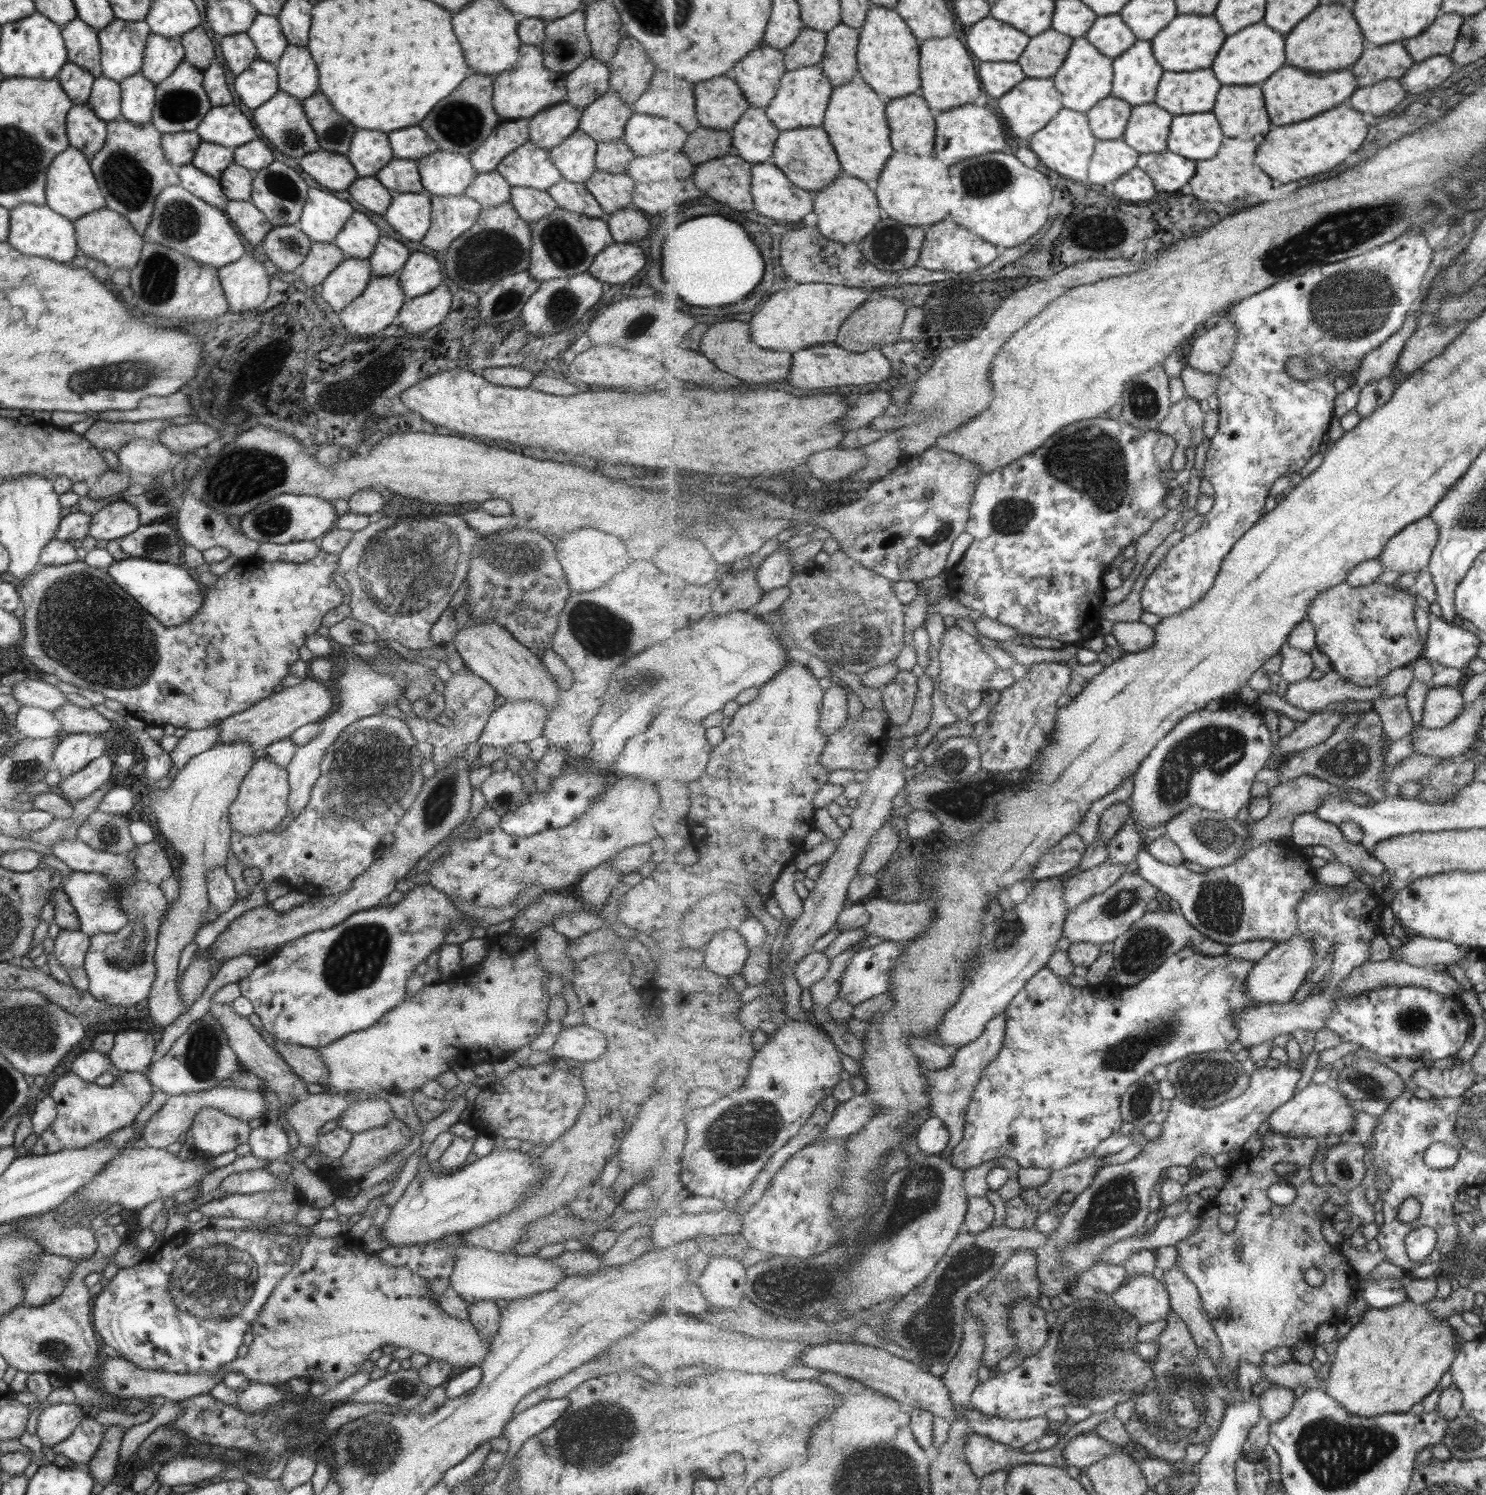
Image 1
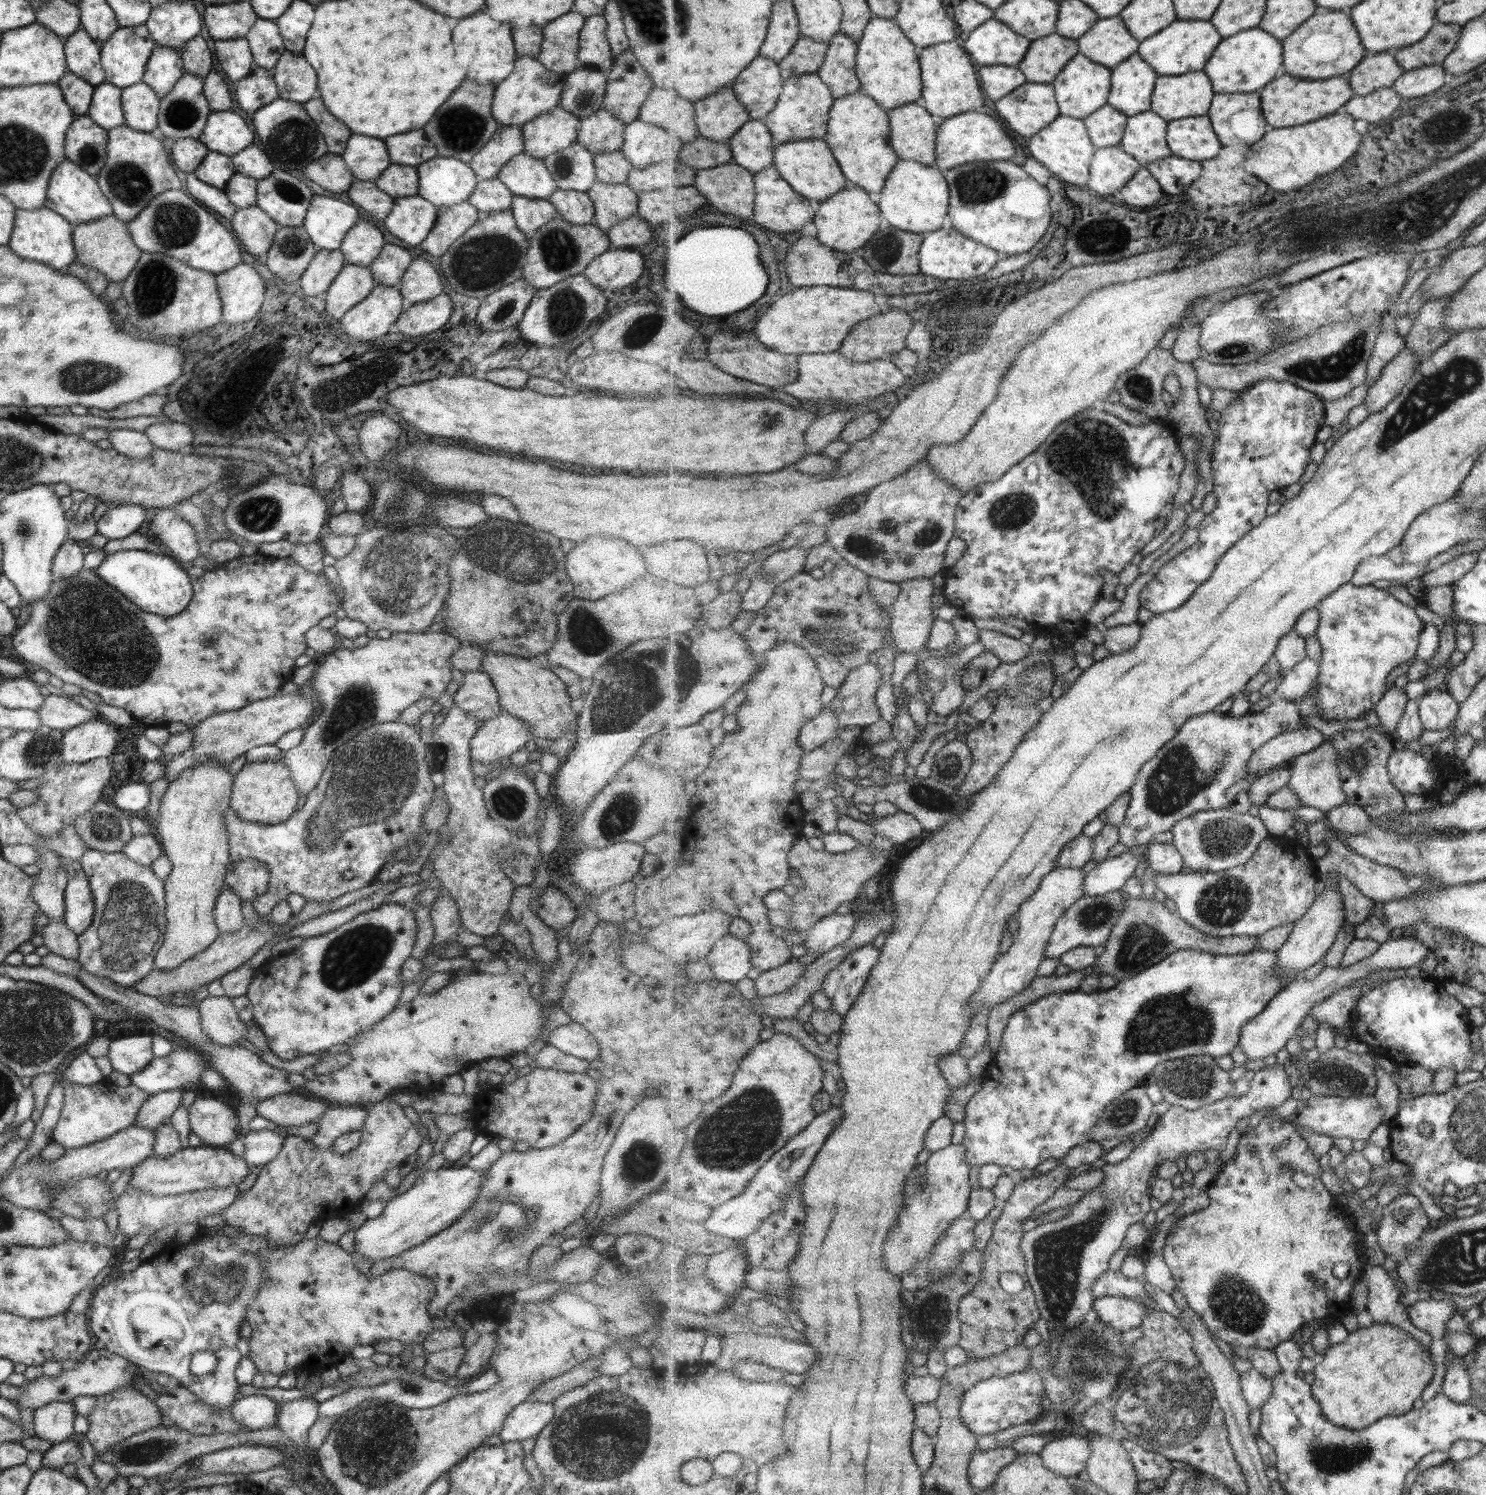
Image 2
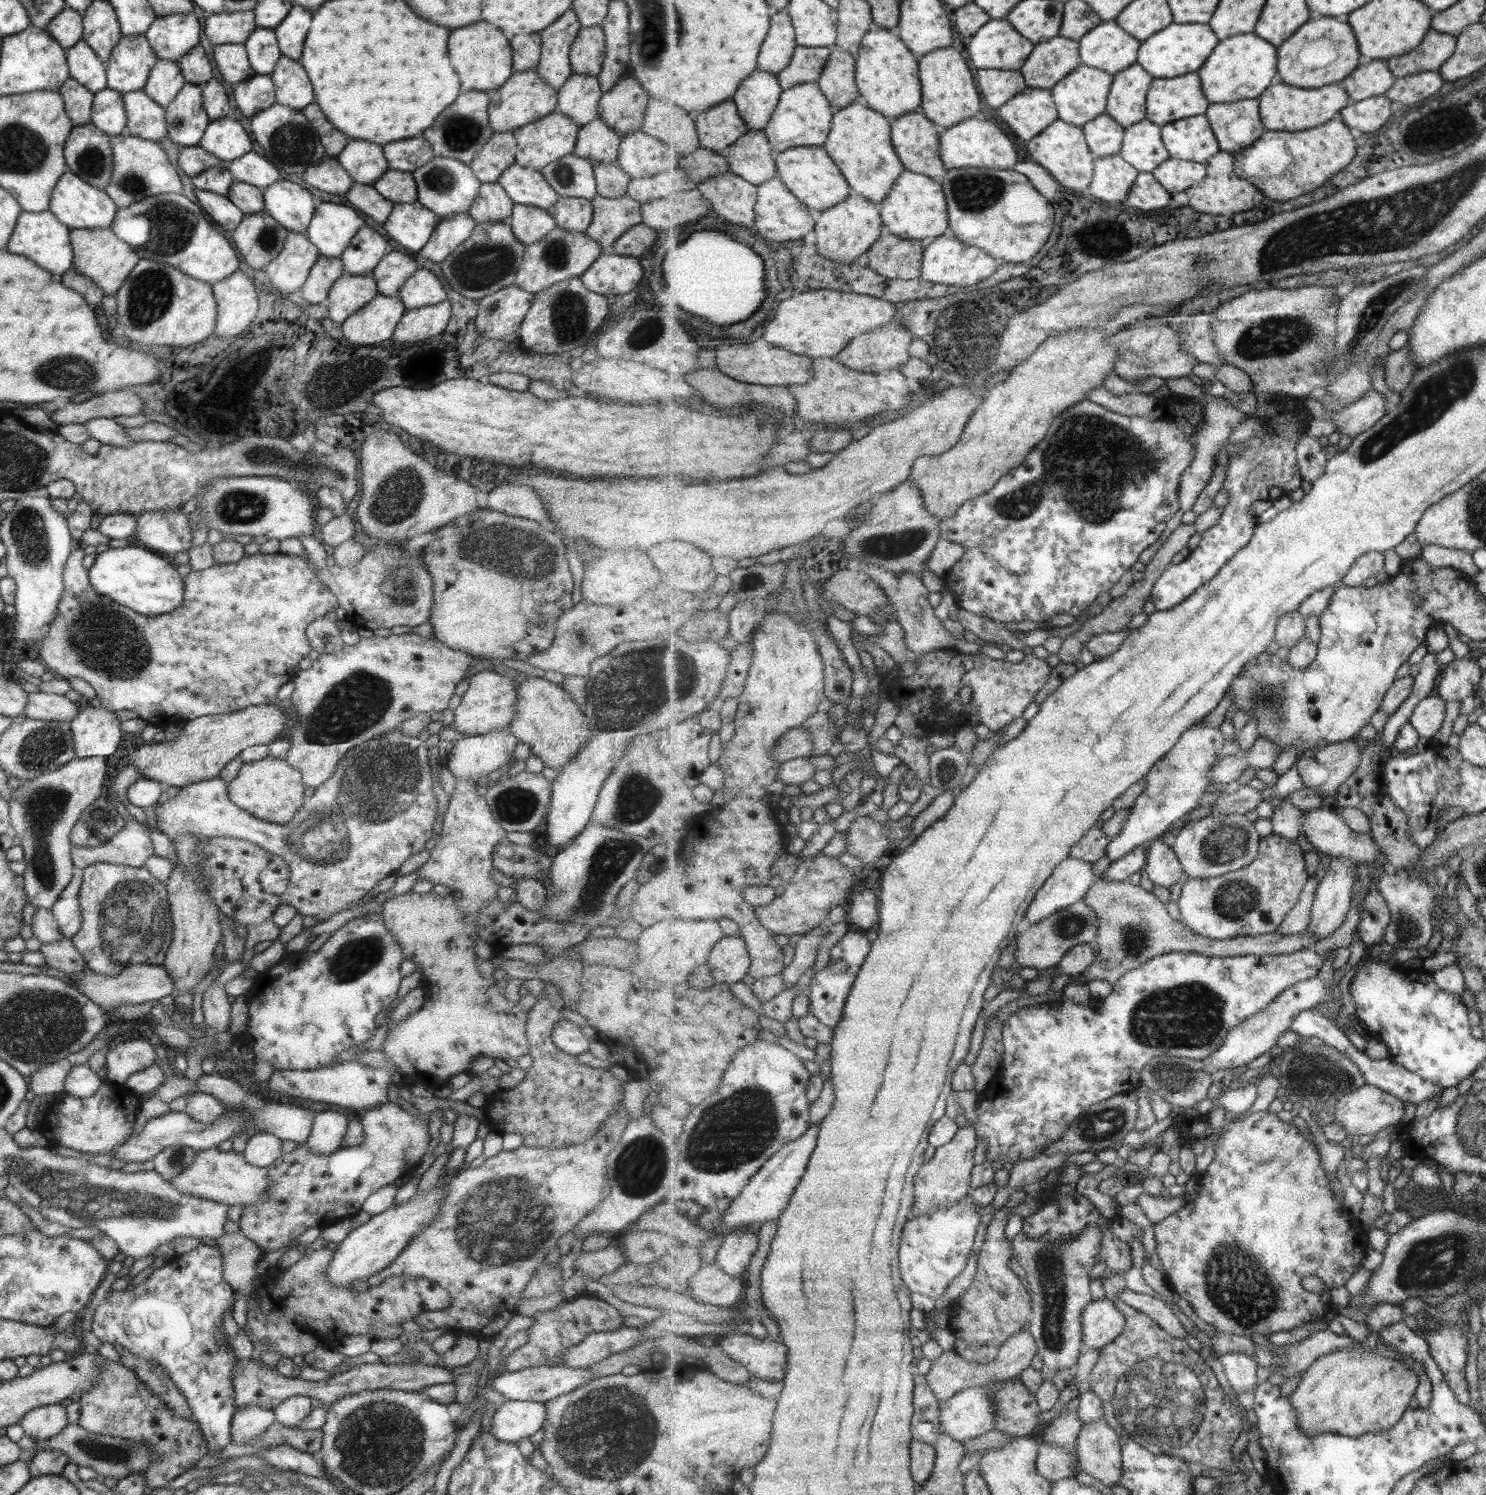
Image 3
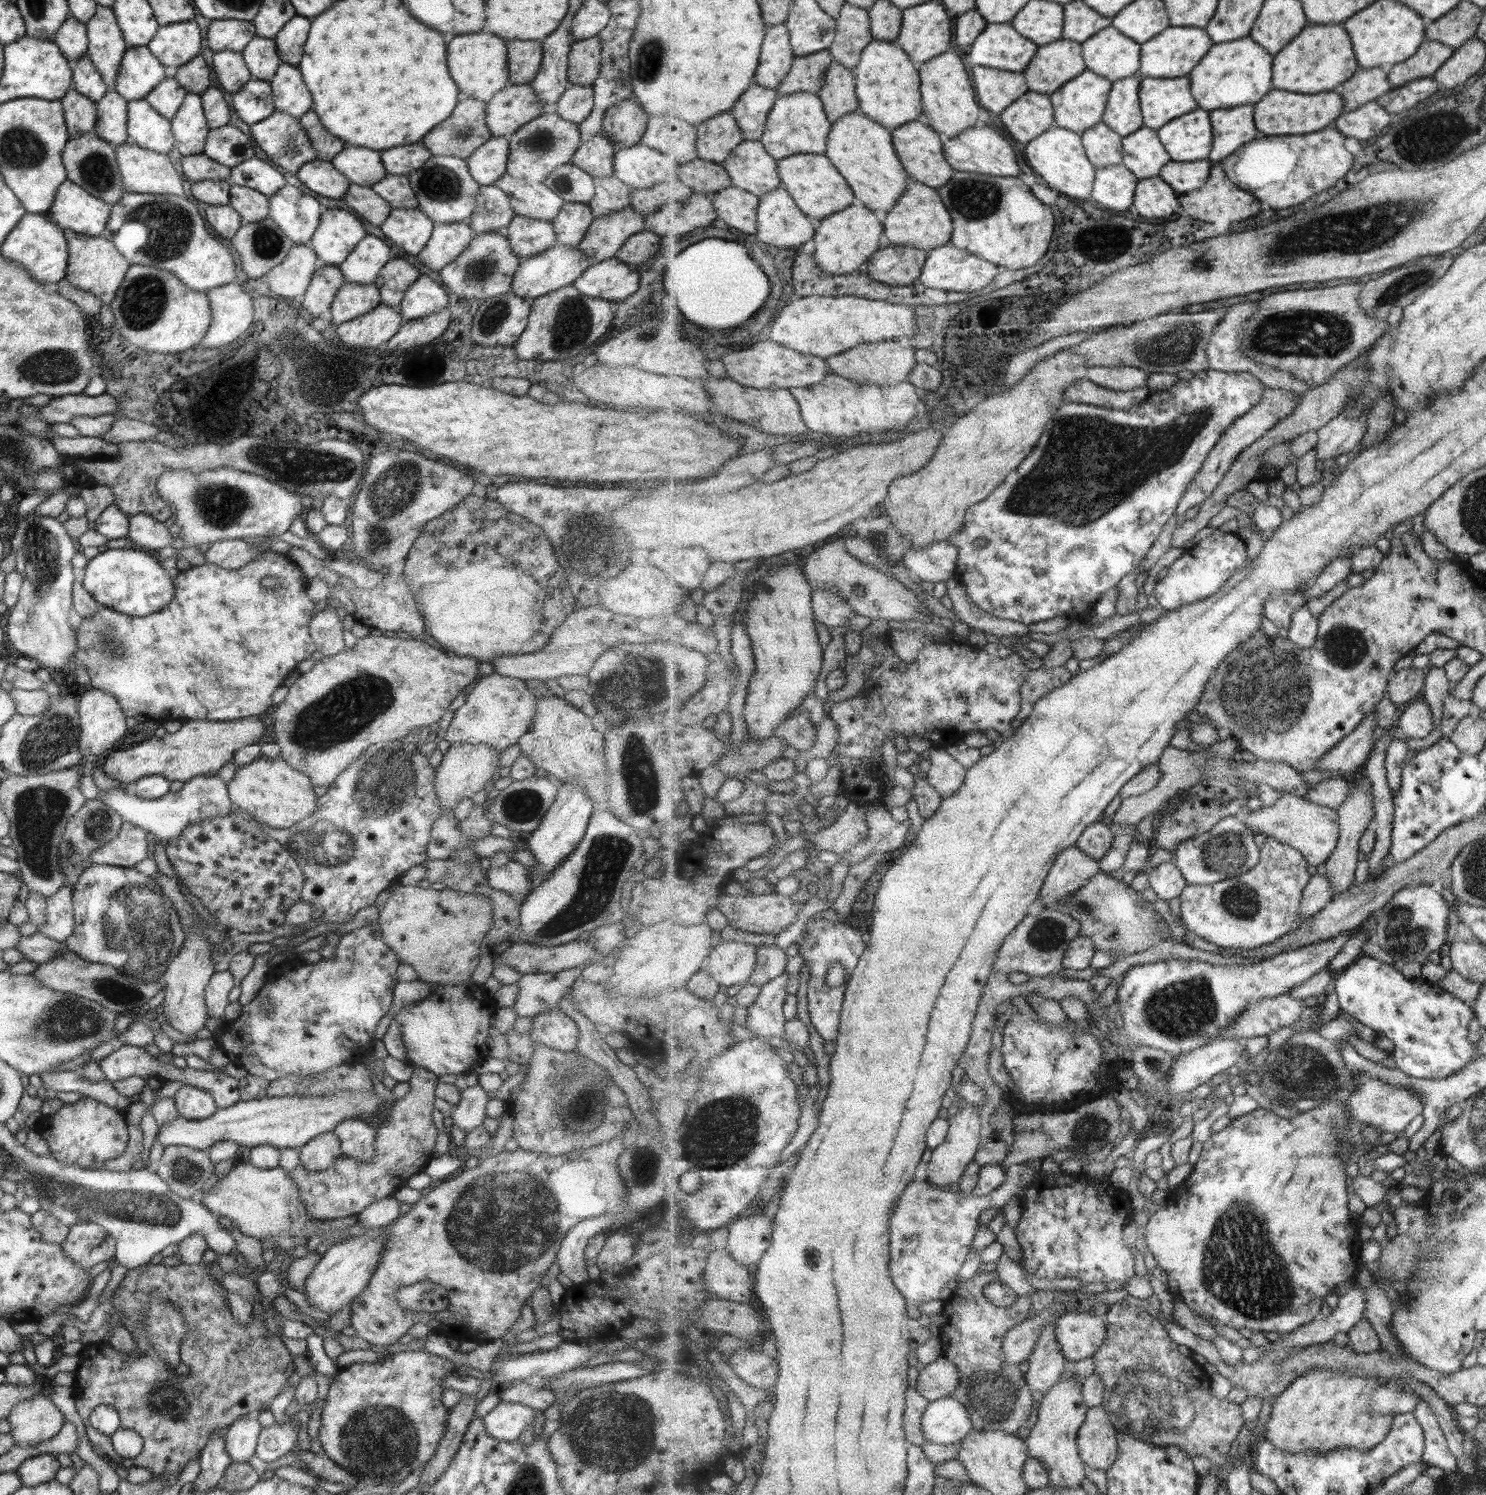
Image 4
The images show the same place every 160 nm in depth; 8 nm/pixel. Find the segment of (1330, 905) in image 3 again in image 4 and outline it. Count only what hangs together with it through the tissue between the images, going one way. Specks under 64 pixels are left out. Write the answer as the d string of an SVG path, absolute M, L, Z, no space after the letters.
M1365 773L1357 780L1357 784L1347 797L1347 800L1338 808L1340 835L1339 840L1334 850L1334 853L1326 862L1326 876L1334 886L1335 892L1342 893L1344 890L1351 888L1356 884L1355 870L1361 859L1360 840L1363 833L1370 827L1374 827L1375 807L1374 807L1374 790L1371 781Z

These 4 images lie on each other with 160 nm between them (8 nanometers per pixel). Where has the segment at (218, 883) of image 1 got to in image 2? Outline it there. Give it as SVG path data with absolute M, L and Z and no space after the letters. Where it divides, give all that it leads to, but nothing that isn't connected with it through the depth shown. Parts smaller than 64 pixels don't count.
M222 885L219 896L213 908L214 924L218 935L233 933L243 925L240 900L232 893L228 886Z

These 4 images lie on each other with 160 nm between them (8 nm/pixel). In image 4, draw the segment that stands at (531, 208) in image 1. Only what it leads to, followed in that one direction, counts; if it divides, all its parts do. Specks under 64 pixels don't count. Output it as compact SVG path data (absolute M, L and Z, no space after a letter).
M514 215L504 231L512 253L527 258L556 245L553 226L545 220Z

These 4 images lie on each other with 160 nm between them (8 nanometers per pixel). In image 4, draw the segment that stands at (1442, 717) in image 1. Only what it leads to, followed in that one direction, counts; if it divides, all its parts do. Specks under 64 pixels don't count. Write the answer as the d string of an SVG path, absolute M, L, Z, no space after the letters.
M1416 699L1405 707L1403 716L1398 718L1398 728L1401 735L1410 738L1425 738L1437 723L1435 714L1423 699Z

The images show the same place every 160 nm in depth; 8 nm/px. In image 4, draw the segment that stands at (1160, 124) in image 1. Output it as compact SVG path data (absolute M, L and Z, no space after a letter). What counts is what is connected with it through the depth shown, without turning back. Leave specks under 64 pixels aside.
M1144 126L1124 137L1123 164L1132 170L1139 180L1160 176L1162 169L1171 159L1157 130Z

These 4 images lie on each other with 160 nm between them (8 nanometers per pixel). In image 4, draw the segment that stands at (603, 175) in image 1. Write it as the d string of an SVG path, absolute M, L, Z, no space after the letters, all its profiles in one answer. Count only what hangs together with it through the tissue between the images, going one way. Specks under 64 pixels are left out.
M628 205L617 212L610 212L609 214L593 218L587 233L583 235L583 238L576 247L586 256L590 264L593 265L603 260L613 259L616 252L631 235L642 231L644 231L644 219Z

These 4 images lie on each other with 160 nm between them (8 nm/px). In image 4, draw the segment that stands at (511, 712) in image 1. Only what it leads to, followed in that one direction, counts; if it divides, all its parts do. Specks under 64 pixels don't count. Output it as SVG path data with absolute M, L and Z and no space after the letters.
M451 743L434 771L433 790L440 806L440 815L453 810L459 798L471 798L487 784L493 771L497 770L498 755L499 752L488 744Z

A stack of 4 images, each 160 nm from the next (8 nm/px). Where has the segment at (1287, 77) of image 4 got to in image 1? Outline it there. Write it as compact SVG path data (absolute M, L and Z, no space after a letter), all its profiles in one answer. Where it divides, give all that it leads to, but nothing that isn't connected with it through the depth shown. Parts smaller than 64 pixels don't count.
M1324 1L1312 15L1286 35L1287 64L1313 72L1351 69L1364 54L1365 38L1357 18L1351 12L1353 8L1349 6L1352 5Z

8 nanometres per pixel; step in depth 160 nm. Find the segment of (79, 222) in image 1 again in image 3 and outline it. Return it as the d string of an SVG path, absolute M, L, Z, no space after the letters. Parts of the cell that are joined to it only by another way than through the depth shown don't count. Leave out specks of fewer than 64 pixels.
M71 229L68 237L72 248L72 269L92 280L104 296L114 296L135 266L138 256L111 229Z

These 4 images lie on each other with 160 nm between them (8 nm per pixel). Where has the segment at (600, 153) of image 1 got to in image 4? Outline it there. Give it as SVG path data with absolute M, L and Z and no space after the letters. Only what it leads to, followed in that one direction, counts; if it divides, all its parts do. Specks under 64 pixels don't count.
M614 176L593 178L592 181L594 195L587 205L593 218L617 212L630 204L631 189Z

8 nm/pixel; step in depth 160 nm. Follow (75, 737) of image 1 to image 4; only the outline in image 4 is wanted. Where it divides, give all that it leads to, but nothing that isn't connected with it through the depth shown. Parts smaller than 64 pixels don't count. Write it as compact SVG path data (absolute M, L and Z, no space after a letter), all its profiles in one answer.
M87 688L76 702L79 715L81 756L95 754L100 759L126 731L126 716L117 699L104 690Z

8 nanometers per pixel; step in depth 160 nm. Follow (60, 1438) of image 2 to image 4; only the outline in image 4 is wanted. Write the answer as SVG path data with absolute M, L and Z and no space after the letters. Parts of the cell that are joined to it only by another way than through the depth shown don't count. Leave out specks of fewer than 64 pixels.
M47 1395L31 1396L15 1404L6 1422L13 1445L21 1448L41 1445L54 1438L64 1422L63 1413L48 1400Z

